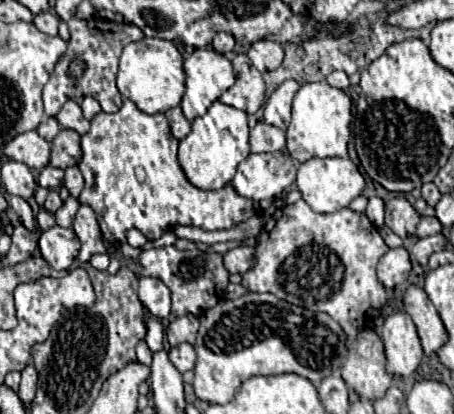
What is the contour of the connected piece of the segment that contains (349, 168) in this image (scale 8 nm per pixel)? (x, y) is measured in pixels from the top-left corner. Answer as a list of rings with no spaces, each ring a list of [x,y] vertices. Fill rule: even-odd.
[[[312,158],[310,162],[300,164],[296,184],[308,206],[320,214],[332,214],[350,206],[350,202],[364,190],[364,178],[350,158]]]

